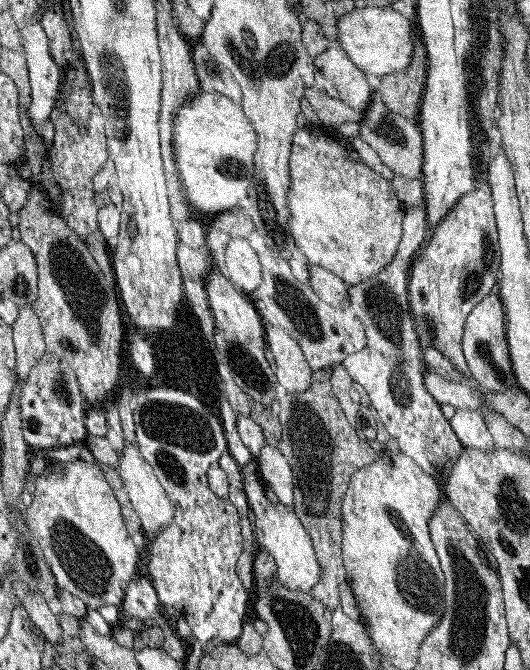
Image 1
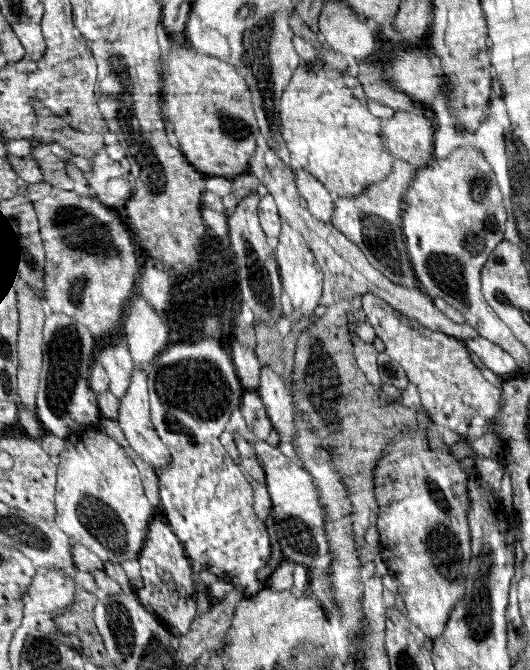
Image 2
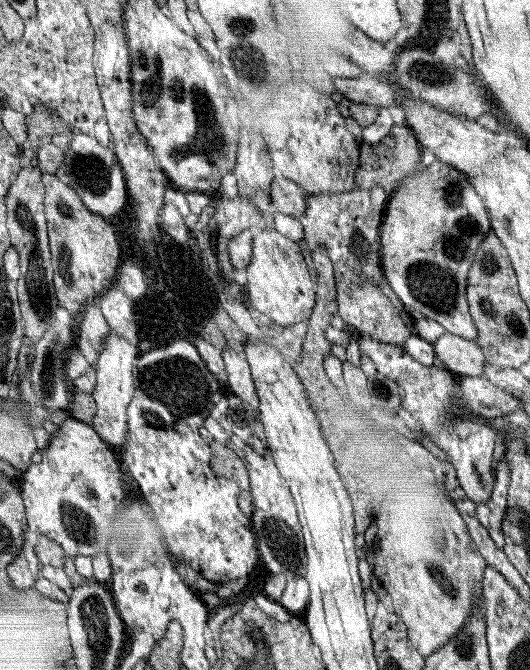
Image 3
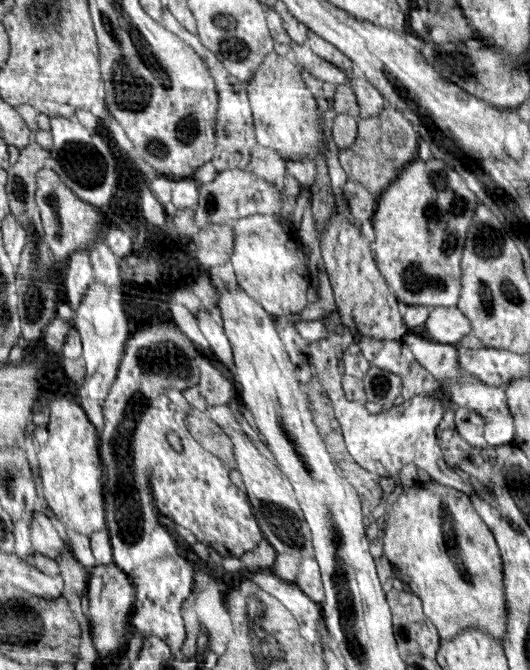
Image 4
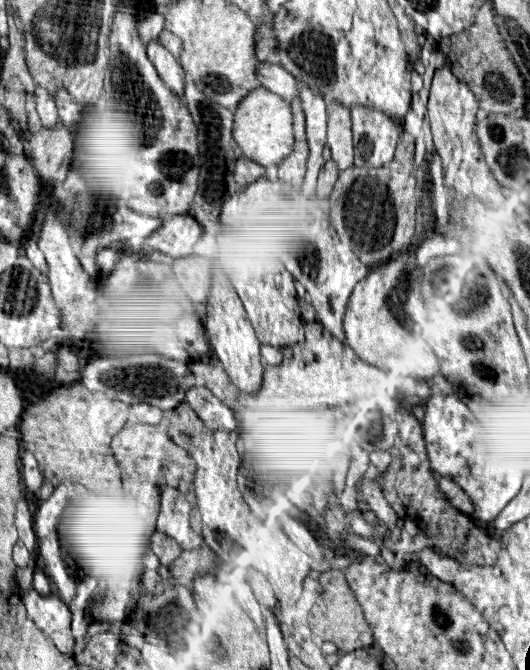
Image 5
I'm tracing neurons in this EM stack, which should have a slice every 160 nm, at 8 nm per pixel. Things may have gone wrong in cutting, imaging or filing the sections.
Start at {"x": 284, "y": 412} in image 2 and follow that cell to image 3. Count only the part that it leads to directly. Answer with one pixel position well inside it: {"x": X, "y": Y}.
{"x": 240, "y": 381}

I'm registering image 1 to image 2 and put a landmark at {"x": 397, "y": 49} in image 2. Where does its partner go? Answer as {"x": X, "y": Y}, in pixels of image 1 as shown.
{"x": 393, "y": 106}

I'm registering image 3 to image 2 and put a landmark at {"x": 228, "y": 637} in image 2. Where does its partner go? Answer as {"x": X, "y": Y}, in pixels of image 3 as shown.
{"x": 213, "y": 644}

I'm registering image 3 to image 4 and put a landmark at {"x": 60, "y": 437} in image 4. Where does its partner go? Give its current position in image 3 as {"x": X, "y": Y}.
{"x": 60, "y": 451}

